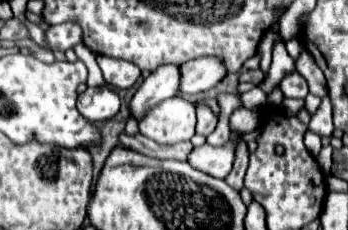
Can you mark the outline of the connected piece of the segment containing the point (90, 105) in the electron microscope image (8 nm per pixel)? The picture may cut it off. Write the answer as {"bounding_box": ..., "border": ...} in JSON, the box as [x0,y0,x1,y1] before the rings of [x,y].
{"bounding_box":[77,86,119,122],"border":[[[107,86],[87,88],[77,98],[77,110],[89,122],[109,120],[119,112],[119,96]]]}

